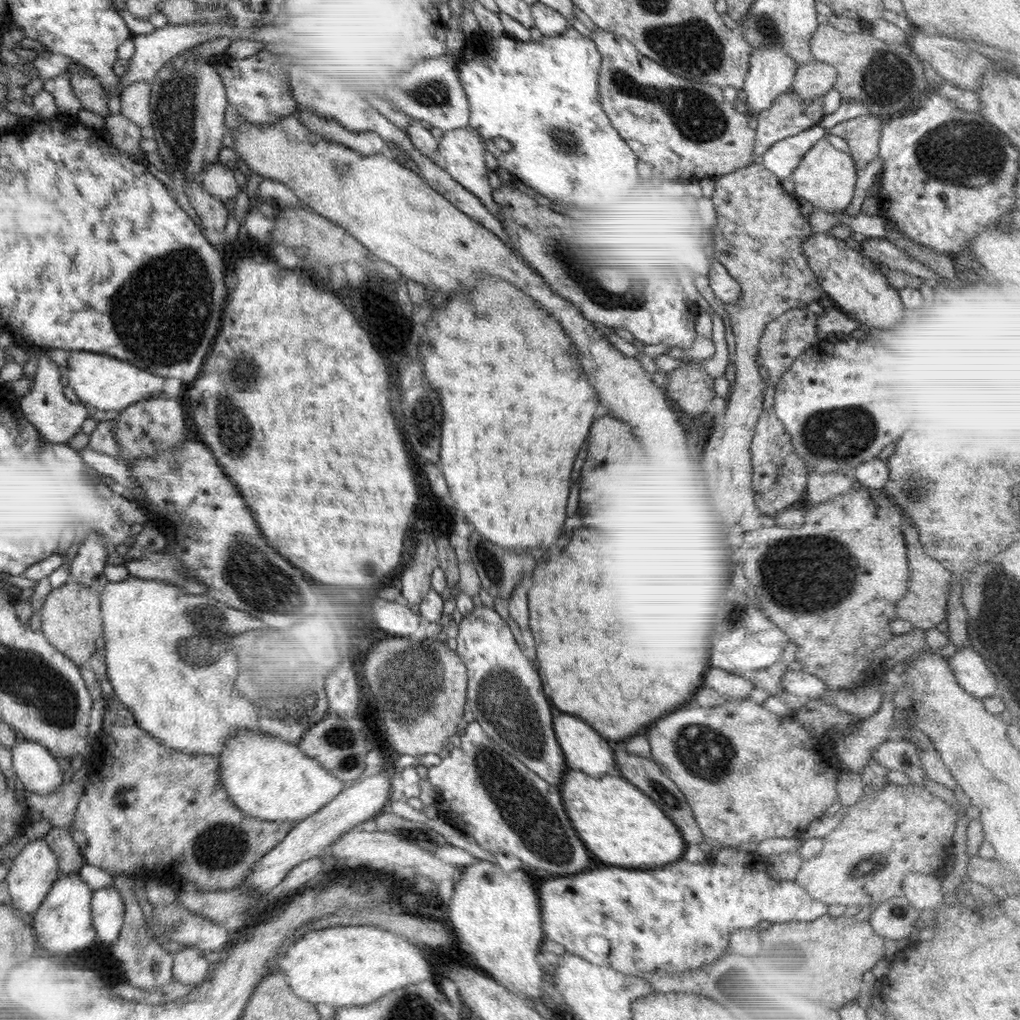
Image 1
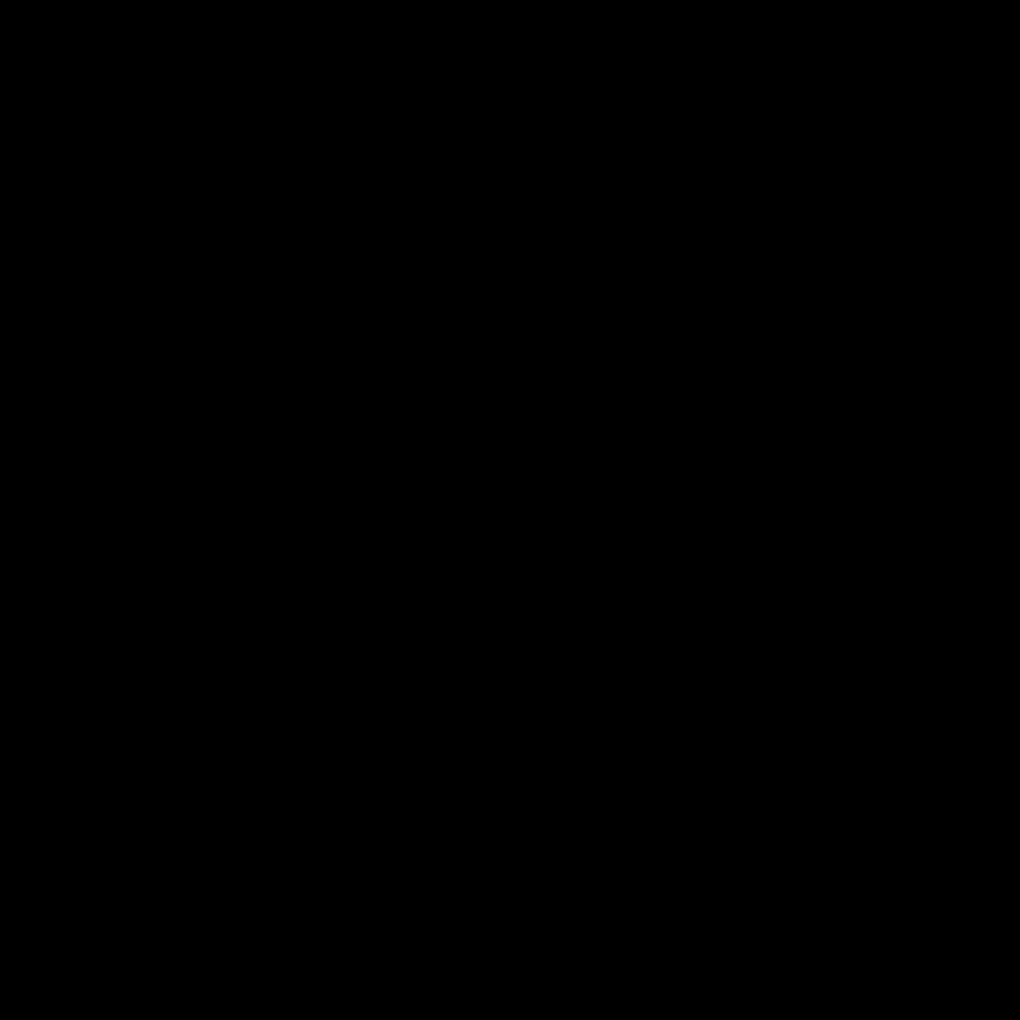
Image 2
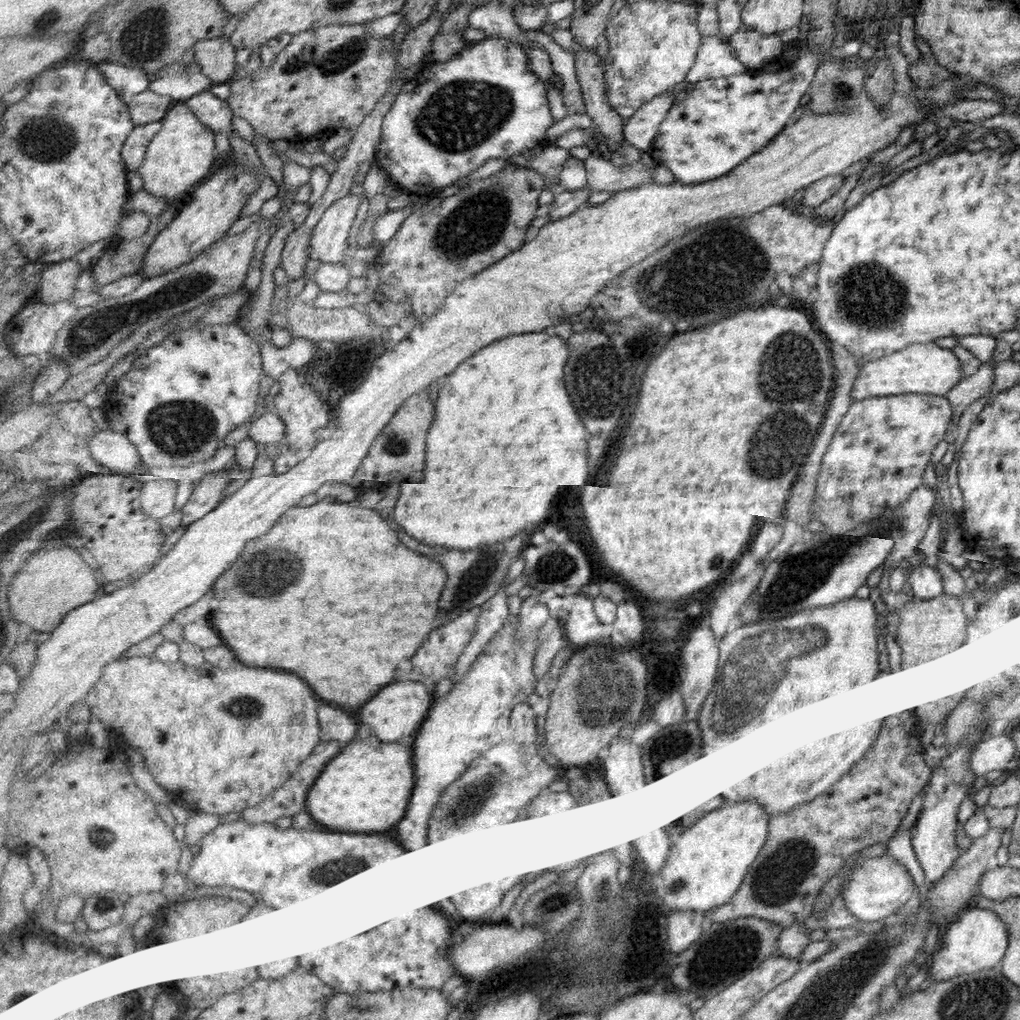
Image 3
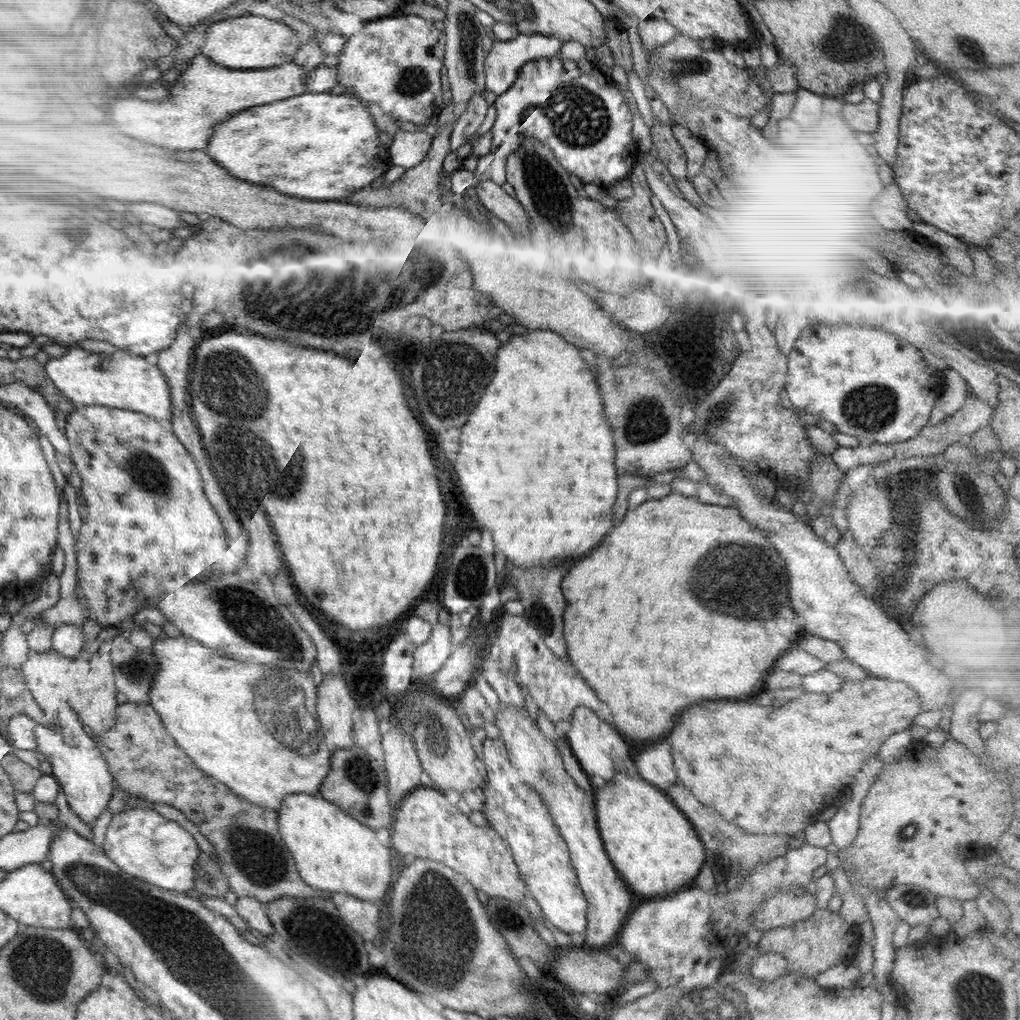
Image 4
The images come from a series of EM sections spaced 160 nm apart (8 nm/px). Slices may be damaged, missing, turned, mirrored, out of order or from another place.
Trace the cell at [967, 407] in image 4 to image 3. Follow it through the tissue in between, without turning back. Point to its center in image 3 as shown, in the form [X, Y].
[111, 450]

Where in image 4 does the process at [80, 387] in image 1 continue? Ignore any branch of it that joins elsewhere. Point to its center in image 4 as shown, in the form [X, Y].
[127, 380]

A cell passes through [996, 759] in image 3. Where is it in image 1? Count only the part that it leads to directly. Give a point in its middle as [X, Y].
[37, 768]

